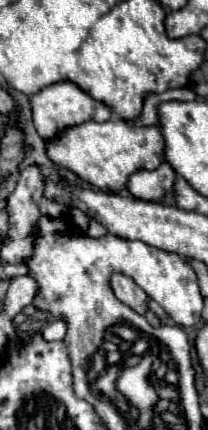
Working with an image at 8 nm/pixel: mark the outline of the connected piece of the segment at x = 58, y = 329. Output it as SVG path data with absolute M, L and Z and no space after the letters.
M56 319L52 321L44 331L42 331L42 337L46 341L58 341L58 339L64 339L66 335L66 321L64 319Z

